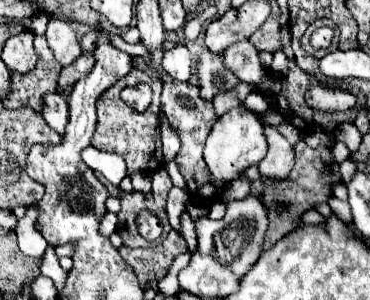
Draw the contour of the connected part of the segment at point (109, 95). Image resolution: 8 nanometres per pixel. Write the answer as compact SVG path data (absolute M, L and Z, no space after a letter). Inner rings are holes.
M132 70L126 78L122 78L116 86L112 86L110 90L106 90L104 94L100 94L98 102L96 102L96 114L98 114L98 122L96 122L96 132L92 138L92 146L104 152L116 152L126 160L128 172L154 172L162 166L162 148L160 148L160 122L158 122L158 110L160 110L160 92L162 92L162 80L156 76L148 76L146 72L140 70ZM134 80L140 82L148 82L154 90L154 100L150 104L150 108L142 114L134 112L132 108L128 108L122 100L120 100L120 92L122 88L126 88L126 84L134 84Z

